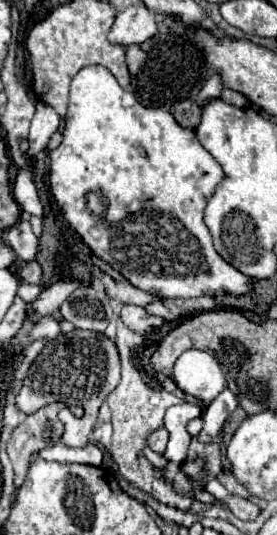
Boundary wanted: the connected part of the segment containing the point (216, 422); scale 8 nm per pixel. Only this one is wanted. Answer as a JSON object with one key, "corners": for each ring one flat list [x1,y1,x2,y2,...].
{"corners":[[225,389,213,403,209,403,209,407,205,409,205,413,201,415,203,429,197,435,197,439,201,443,205,443,205,445,213,443,215,437,219,435,225,419,235,411,235,407,237,407,237,397,229,389]]}

